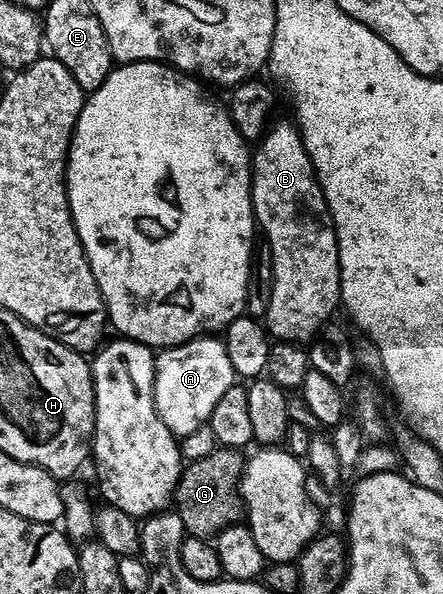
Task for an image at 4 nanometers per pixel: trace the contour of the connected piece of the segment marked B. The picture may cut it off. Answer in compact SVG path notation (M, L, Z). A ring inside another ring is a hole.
M291 120L278 121L251 154L252 212L272 252L274 271L266 328L277 341L308 343L333 320L332 312L341 304L338 243L300 130Z

